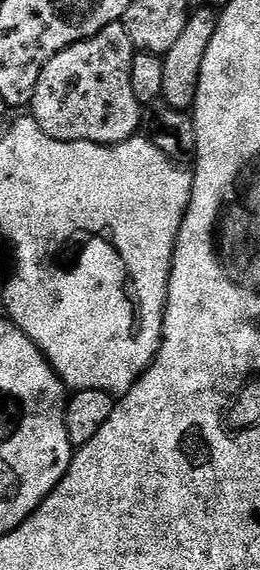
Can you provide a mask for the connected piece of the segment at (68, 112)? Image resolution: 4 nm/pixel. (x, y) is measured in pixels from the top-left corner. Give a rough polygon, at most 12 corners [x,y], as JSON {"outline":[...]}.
{"outline":[[122,21],[64,48],[29,109],[61,142],[135,137],[136,51]]}

